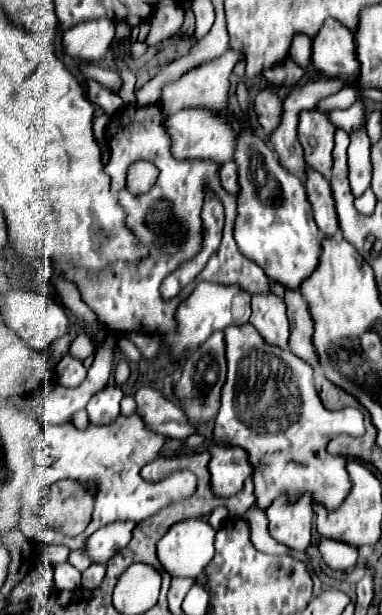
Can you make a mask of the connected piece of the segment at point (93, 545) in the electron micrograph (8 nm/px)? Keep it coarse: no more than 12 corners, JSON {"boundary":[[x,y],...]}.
{"boundary":[[115,521],[87,541],[95,563],[131,541],[135,521]]}

